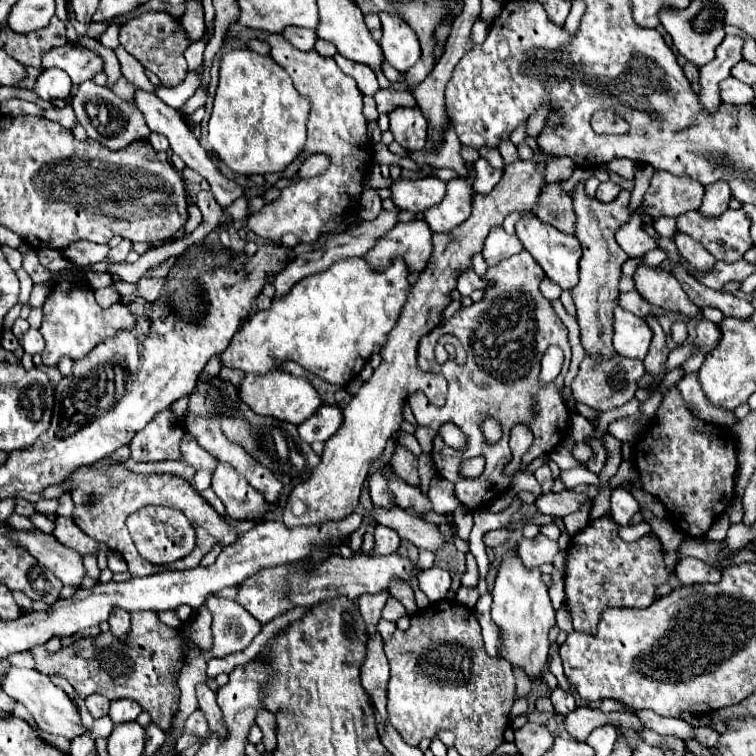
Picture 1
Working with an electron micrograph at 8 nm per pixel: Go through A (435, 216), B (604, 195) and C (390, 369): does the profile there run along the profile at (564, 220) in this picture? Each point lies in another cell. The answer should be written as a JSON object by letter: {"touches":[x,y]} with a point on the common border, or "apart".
{"A":"apart","B":"apart","C":{"touches":[539,196]}}

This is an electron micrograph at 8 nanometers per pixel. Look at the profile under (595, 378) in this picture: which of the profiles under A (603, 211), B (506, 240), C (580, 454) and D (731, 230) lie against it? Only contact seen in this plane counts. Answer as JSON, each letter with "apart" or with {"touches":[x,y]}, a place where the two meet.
{"A":{"touches":[601,360]},"B":"apart","C":"apart","D":"apart"}

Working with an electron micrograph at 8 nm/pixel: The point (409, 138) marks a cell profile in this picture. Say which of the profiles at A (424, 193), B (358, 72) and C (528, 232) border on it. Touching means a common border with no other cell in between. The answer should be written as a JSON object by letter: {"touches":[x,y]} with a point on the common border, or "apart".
{"A":"apart","B":"apart","C":"apart"}

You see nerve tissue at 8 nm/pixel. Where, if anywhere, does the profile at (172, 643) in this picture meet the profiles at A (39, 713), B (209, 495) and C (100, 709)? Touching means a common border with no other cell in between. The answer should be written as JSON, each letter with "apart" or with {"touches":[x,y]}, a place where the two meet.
{"A":{"touches":[42,672]},"B":"apart","C":{"touches":[98,694]}}

